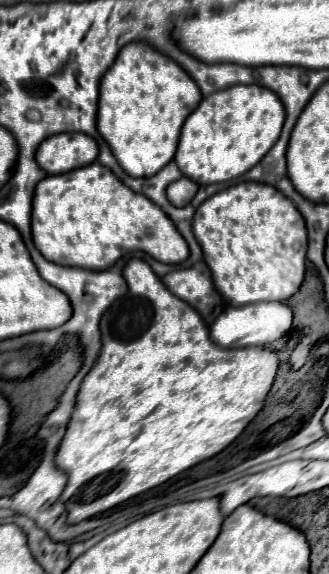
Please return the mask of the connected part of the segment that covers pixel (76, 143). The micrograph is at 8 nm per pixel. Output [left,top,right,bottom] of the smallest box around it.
[36,132,98,174]

